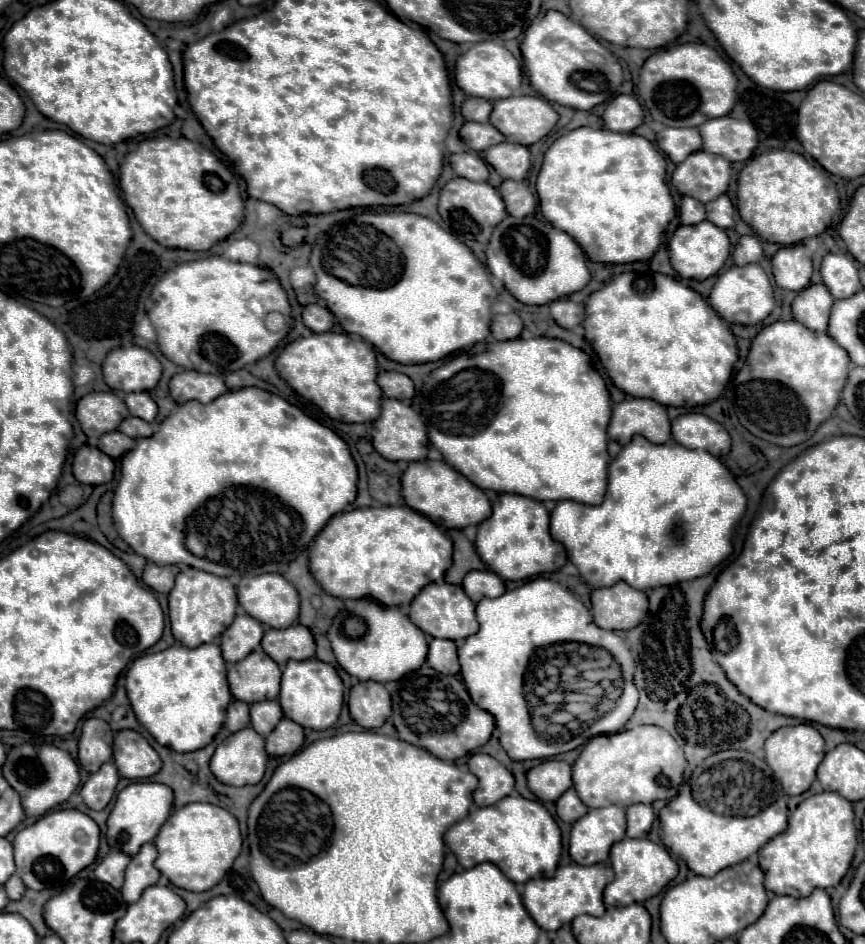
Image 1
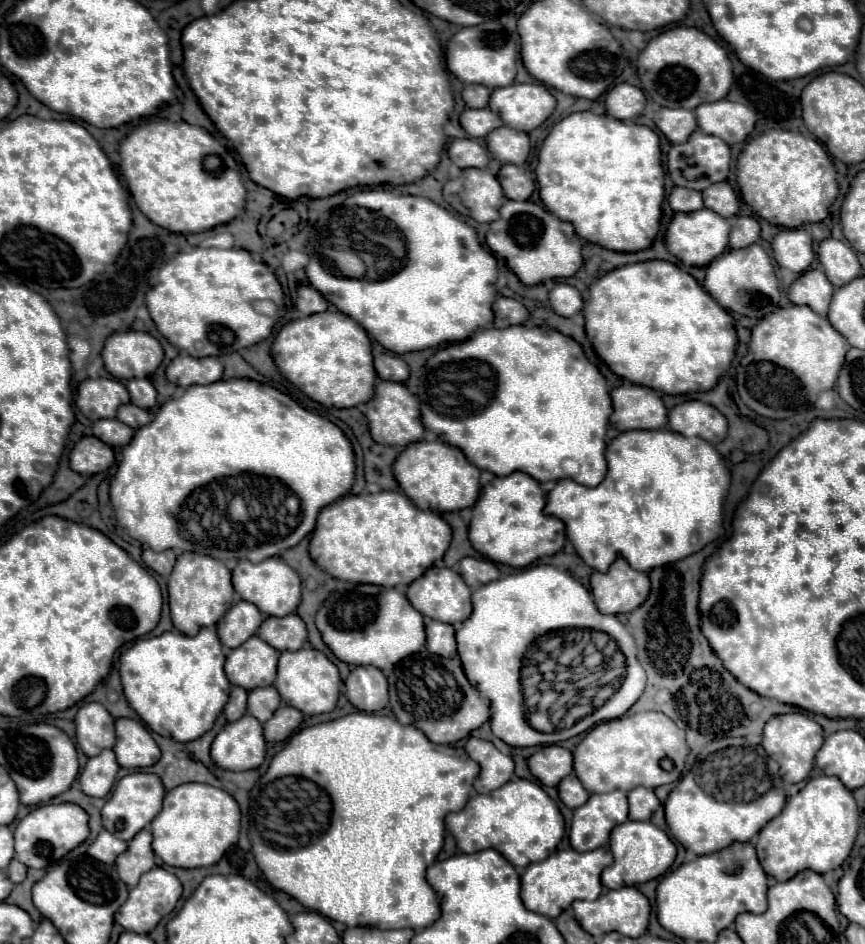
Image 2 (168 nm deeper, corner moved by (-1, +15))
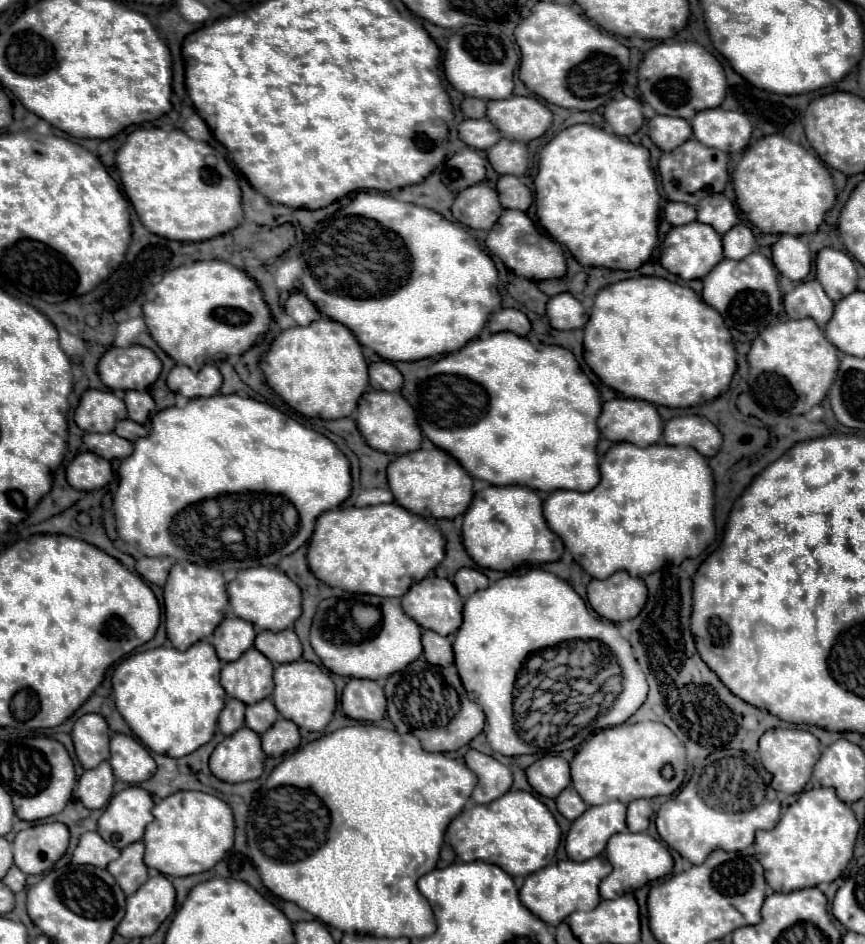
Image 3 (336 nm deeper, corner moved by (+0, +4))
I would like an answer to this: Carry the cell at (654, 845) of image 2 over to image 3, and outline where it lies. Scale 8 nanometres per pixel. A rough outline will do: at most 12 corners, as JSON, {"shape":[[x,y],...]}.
{"shape":[[645,832],[613,834],[613,870],[601,898],[617,898],[673,868],[665,844]]}

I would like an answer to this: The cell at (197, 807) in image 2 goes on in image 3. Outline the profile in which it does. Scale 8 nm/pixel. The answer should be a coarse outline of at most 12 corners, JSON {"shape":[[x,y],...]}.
{"shape":[[175,792],[153,806],[145,866],[211,870],[233,846],[217,796]]}

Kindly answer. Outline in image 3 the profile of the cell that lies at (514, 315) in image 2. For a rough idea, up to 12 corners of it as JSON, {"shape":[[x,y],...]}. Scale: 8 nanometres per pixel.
{"shape":[[515,308],[493,312],[487,326],[491,332],[527,336],[527,316]]}

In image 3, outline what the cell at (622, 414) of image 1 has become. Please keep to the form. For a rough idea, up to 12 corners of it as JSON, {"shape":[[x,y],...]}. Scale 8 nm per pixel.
{"shape":[[615,398],[597,420],[611,442],[657,444],[663,422],[645,400]]}

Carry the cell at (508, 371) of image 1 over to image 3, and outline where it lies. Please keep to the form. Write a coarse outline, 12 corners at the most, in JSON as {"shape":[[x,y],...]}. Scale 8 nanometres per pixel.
{"shape":[[513,332],[437,360],[423,434],[493,486],[599,482],[601,396]]}

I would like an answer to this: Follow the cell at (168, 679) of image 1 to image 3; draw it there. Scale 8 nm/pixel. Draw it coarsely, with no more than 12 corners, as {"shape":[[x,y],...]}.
{"shape":[[205,640],[127,656],[115,706],[155,754],[213,738],[225,706]]}

